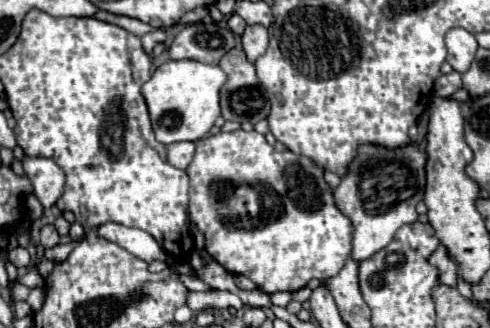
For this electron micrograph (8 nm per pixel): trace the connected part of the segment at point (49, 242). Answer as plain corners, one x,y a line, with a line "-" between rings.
52,224
44,226
42,232
40,232
40,244
42,244
44,248
54,248
58,242
60,242
60,236
58,236
56,228
54,228

